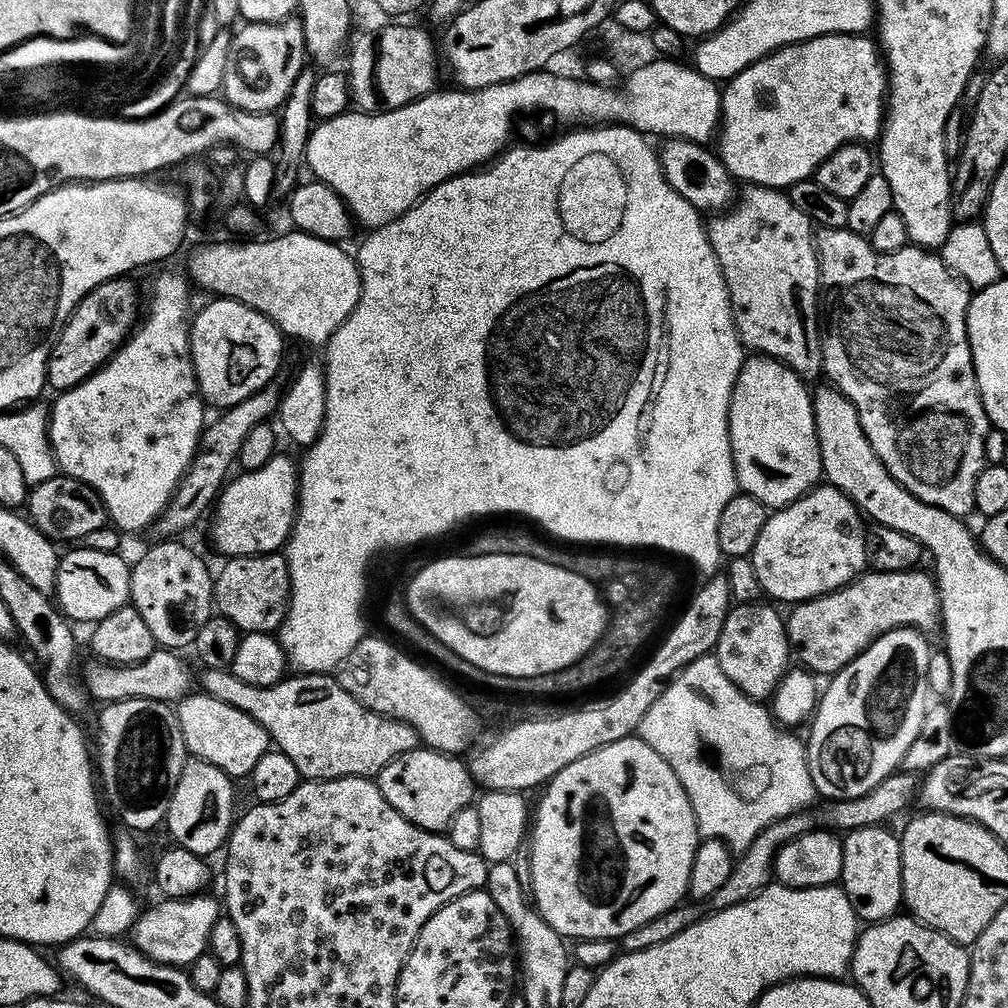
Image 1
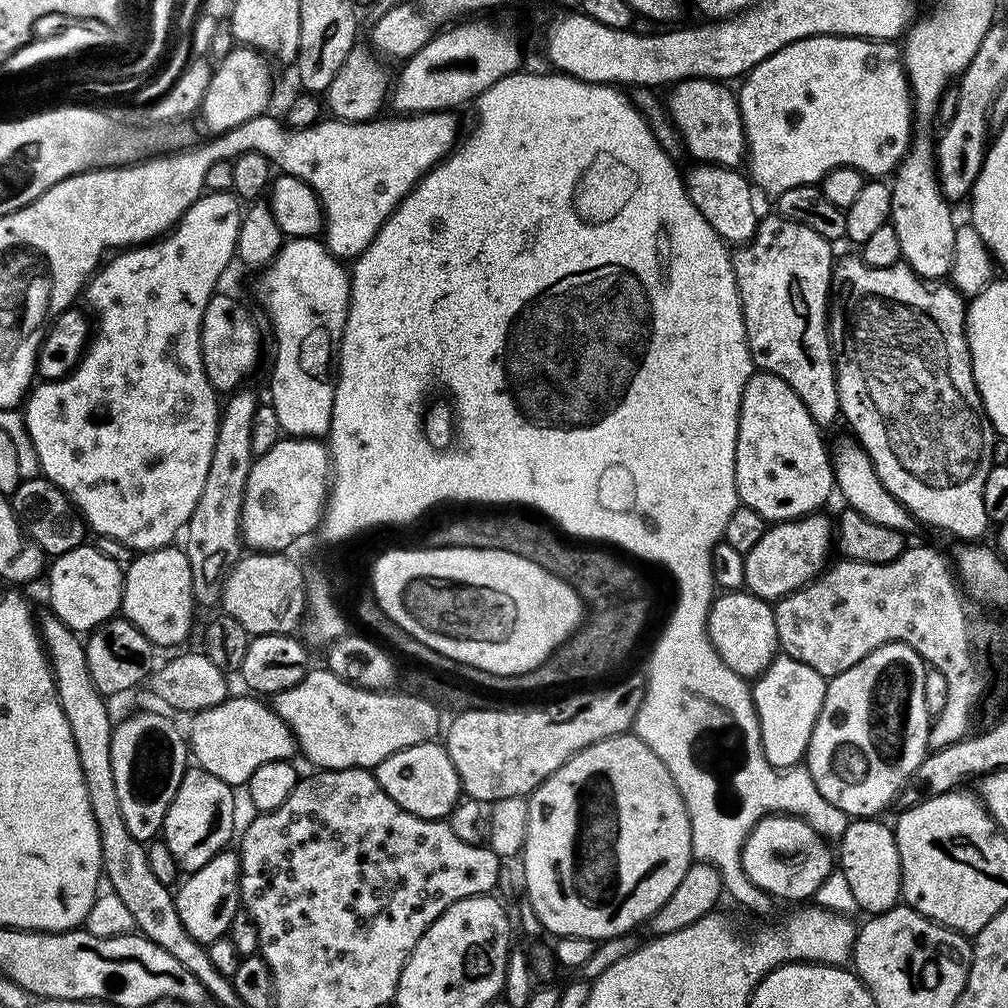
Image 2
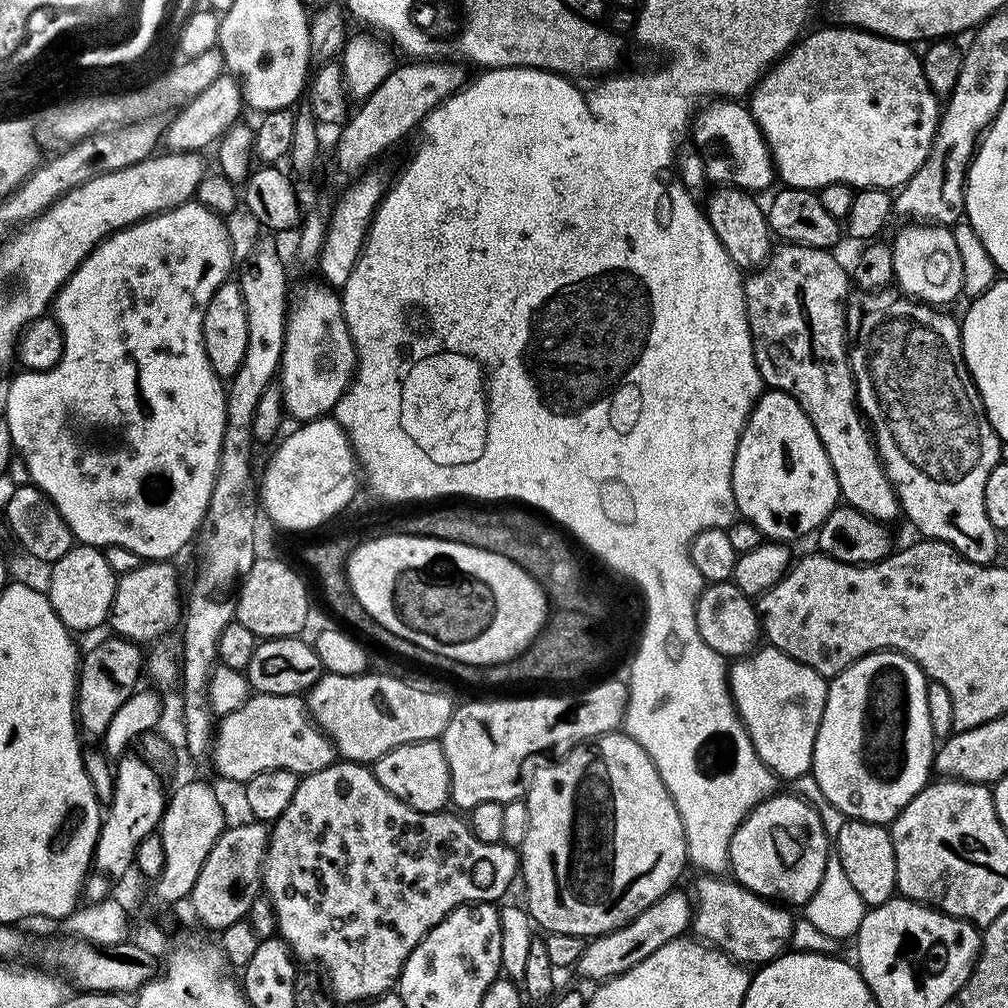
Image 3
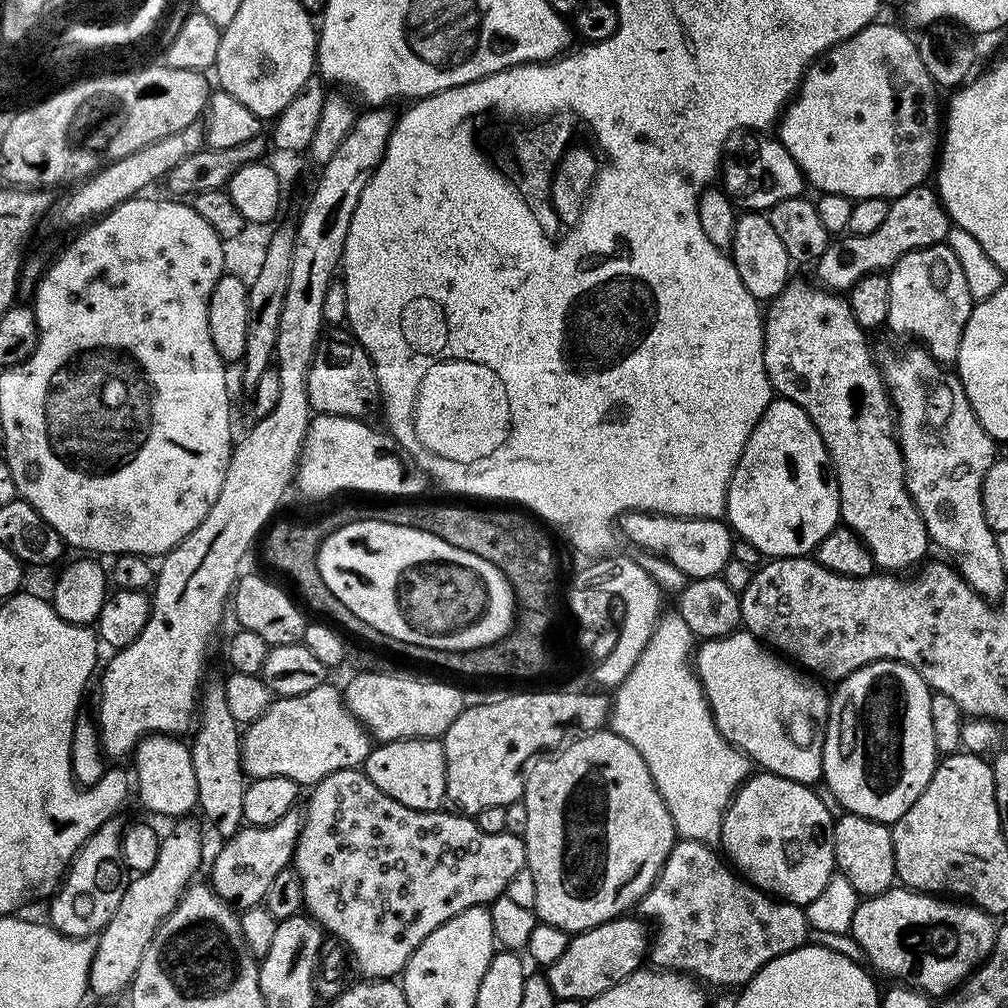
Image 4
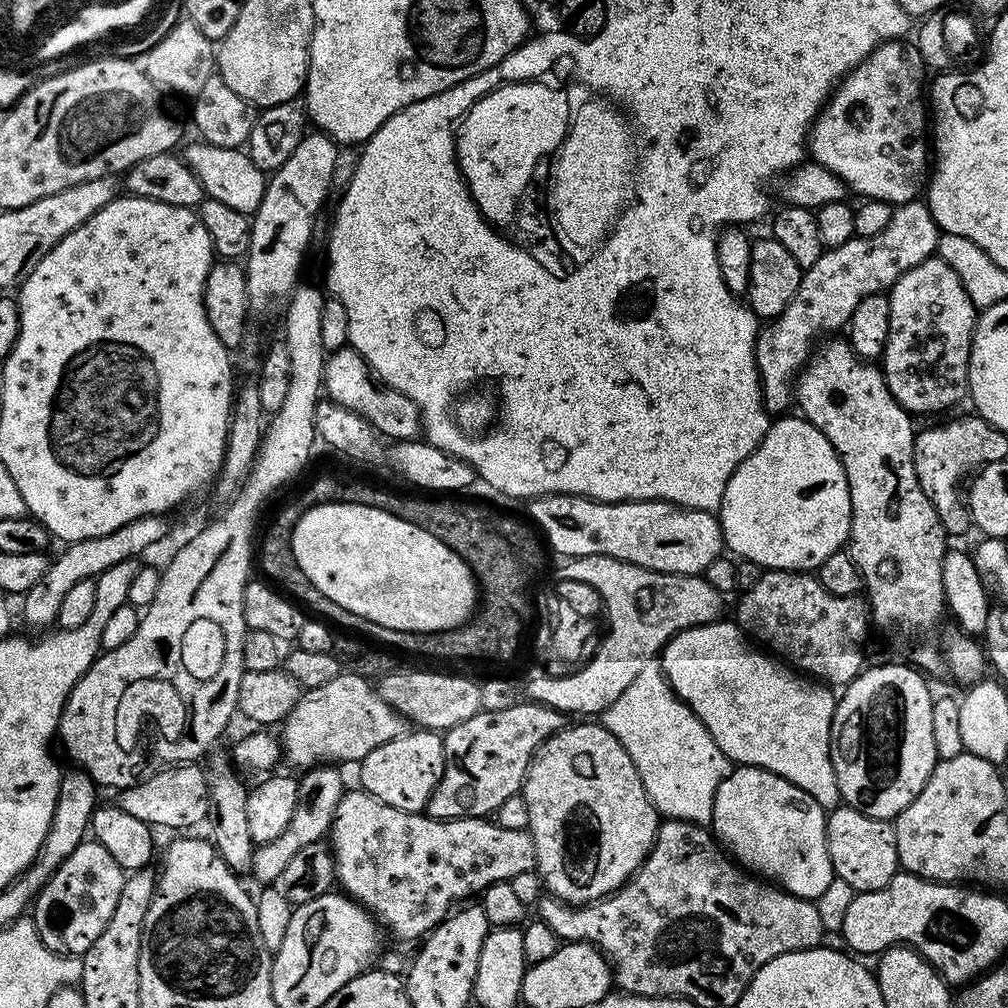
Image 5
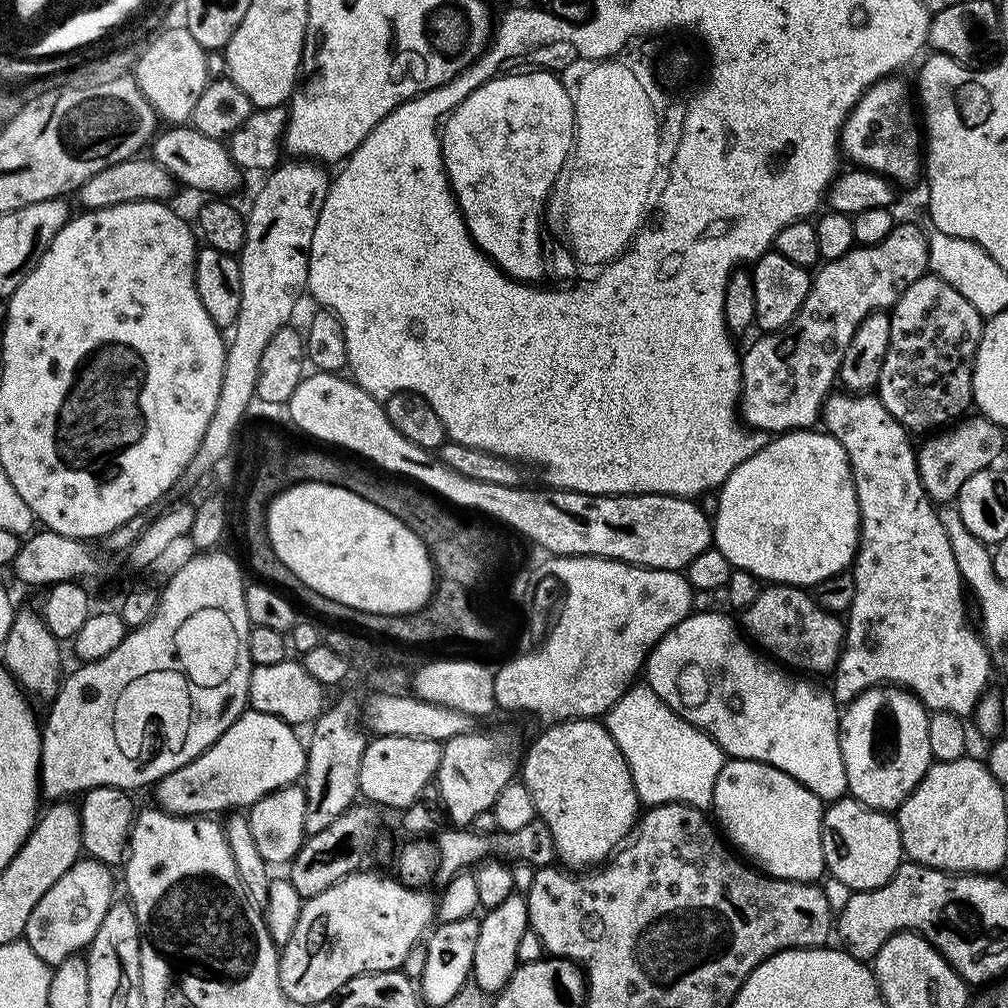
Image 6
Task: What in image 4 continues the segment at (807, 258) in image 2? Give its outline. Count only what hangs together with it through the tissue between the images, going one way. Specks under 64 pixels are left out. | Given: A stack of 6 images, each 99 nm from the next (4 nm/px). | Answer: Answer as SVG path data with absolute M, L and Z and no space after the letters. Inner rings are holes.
M789 279L788 284L767 305L766 315L764 316L764 361L766 362L766 374L770 378L773 389L783 399L794 402L804 413L811 418L822 442L828 451L828 458L832 461L832 471L836 478L836 485L840 491L840 518L843 527L849 528L856 533L860 540L868 547L872 555L873 565L877 569L889 574L900 574L905 570L912 570L925 559L924 556L930 549L928 531L922 520L922 514L916 509L916 504L912 500L912 495L908 492L908 483L904 477L904 456L900 453L900 442L896 435L896 418L892 407L892 397L888 394L888 385L884 383L884 378L880 374L877 361L872 360L872 352L868 349L868 340L865 329L860 327L854 314L850 310L847 299L843 295L837 294L823 286L815 283L807 284L804 280Z

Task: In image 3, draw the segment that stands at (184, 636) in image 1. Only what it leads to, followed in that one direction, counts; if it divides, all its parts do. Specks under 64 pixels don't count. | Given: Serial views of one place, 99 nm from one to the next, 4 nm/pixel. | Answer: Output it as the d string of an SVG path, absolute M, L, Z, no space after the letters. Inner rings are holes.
M142 562L138 570L119 577L116 582L116 593L112 603L112 611L108 613L107 623L112 624L111 631L124 640L156 640L164 636L172 627L179 625L182 620L182 590L180 594L180 576L176 573L175 563L172 562Z

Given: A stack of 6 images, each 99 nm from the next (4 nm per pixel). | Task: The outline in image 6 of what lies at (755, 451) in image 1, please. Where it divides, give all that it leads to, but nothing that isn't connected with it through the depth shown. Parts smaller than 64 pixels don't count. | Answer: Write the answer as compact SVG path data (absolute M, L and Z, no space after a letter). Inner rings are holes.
M793 430L769 439L768 445L750 458L746 458L746 462L742 462L742 466L735 468L719 489L720 501L716 504L716 516L714 512L714 547L722 554L726 554L733 569L748 571L759 581L768 584L793 584L796 588L808 590L813 584L845 571L855 561L856 549L860 547L860 507L856 497L856 487L852 481L852 468L848 465L846 450L842 450L839 442L828 435L827 431L816 431Z

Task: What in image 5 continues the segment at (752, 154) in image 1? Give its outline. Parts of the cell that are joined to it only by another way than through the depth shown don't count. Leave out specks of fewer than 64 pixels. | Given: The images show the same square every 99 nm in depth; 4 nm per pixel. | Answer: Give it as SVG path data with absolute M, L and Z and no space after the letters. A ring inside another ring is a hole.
M899 39L887 40L886 43L879 44L857 68L853 68L836 85L832 95L828 97L827 104L820 109L820 114L812 124L812 131L806 140L807 147L810 149L811 159L815 163L826 166L826 170L836 174L838 178L842 178L844 185L853 193L857 192L860 198L881 200L893 206L908 204L911 200L917 199L925 191L926 181L930 176L930 116L926 111L926 80L924 84L924 72L926 73L926 65L920 56L920 52L916 49L915 43Z

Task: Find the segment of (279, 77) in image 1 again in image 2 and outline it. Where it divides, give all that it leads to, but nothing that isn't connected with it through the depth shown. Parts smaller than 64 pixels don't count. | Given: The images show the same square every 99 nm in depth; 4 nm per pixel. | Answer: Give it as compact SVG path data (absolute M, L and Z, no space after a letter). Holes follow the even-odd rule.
M233 46L230 54L226 54L226 58L222 58L213 67L210 86L206 86L206 98L200 104L198 113L199 119L204 119L205 126L209 128L209 133L215 134L230 130L250 118L261 115L267 109L264 107L267 106L268 99L272 96L272 72L268 69L267 63L269 64L269 61L255 48Z

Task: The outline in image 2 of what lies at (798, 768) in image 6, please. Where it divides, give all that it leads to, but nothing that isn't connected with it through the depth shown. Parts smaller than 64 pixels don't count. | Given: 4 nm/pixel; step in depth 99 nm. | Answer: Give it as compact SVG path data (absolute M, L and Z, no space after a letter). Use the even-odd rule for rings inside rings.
M780 654L762 675L755 677L751 689L756 717L760 723L762 750L770 766L781 770L797 767L807 757L808 743L826 698L828 680L818 674L818 670L810 670L806 662L798 662Z

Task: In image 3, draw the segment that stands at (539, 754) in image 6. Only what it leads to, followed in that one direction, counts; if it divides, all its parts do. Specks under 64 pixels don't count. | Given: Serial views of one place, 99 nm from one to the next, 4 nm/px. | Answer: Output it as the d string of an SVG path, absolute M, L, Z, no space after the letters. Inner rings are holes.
M623 731L608 732L595 742L578 744L565 756L559 757L556 763L560 764L548 764L545 768L538 769L532 776L532 785L529 788L527 785L526 788L526 803L530 810L530 830L526 830L524 843L518 848L522 884L524 880L524 888L528 891L526 907L533 921L539 927L540 924L544 927L545 933L574 934L585 938L601 936L626 926L631 920L638 918L638 914L642 914L642 910L646 910L646 906L654 906L654 902L658 902L658 898L662 898L677 887L676 879L683 874L684 864L686 868L689 863L688 843L682 826L682 818L678 814L678 806L674 806L674 798L670 798L670 790L666 790L650 754L646 754L646 750L642 750L642 746L638 746L638 742L634 742L634 738Z

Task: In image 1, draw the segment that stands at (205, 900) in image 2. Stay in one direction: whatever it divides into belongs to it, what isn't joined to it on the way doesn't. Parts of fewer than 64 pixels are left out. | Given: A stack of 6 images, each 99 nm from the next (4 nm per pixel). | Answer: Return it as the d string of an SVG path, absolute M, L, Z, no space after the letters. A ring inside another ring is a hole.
M209 894L184 896L181 900L157 899L153 908L139 913L132 922L130 943L146 958L159 964L187 969L194 958L208 952L208 938L214 922L222 914L222 904Z

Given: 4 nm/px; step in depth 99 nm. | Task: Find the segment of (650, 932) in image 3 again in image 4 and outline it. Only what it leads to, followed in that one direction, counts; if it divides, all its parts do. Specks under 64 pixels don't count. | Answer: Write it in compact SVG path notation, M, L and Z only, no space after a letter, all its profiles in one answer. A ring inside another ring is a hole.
M625 914L618 920L575 933L569 939L562 958L546 969L548 985L557 1000L593 1000L610 990L610 986L618 986L630 974L641 971L643 964L640 963L650 952L650 928L643 919L632 918Z

